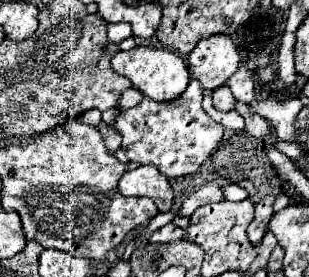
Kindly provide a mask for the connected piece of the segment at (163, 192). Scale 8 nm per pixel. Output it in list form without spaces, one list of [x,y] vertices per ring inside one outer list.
[[[138,166],[126,170],[118,180],[122,196],[148,196],[156,202],[160,212],[168,212],[174,200],[170,182],[156,170],[156,166]]]

